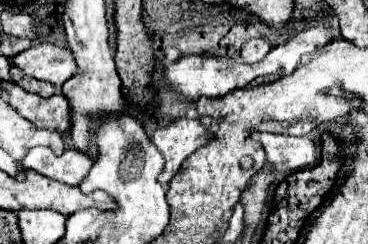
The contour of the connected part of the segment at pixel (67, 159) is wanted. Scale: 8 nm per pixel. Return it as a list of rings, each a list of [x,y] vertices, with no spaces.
[[[34,147],[22,161],[24,169],[34,169],[40,175],[52,177],[66,185],[80,185],[92,167],[90,155],[80,155],[80,151],[66,149],[62,155],[54,155],[48,147]]]

